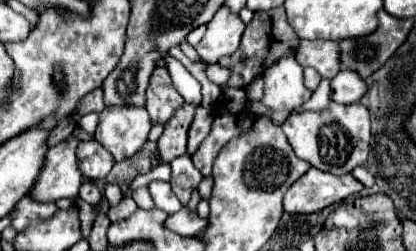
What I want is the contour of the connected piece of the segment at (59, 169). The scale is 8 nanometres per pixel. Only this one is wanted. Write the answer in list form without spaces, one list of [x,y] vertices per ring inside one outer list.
[[[69,136],[61,144],[49,148],[45,154],[45,164],[29,192],[31,200],[39,204],[57,202],[61,198],[77,198],[83,176],[77,168],[75,148],[79,140]]]

